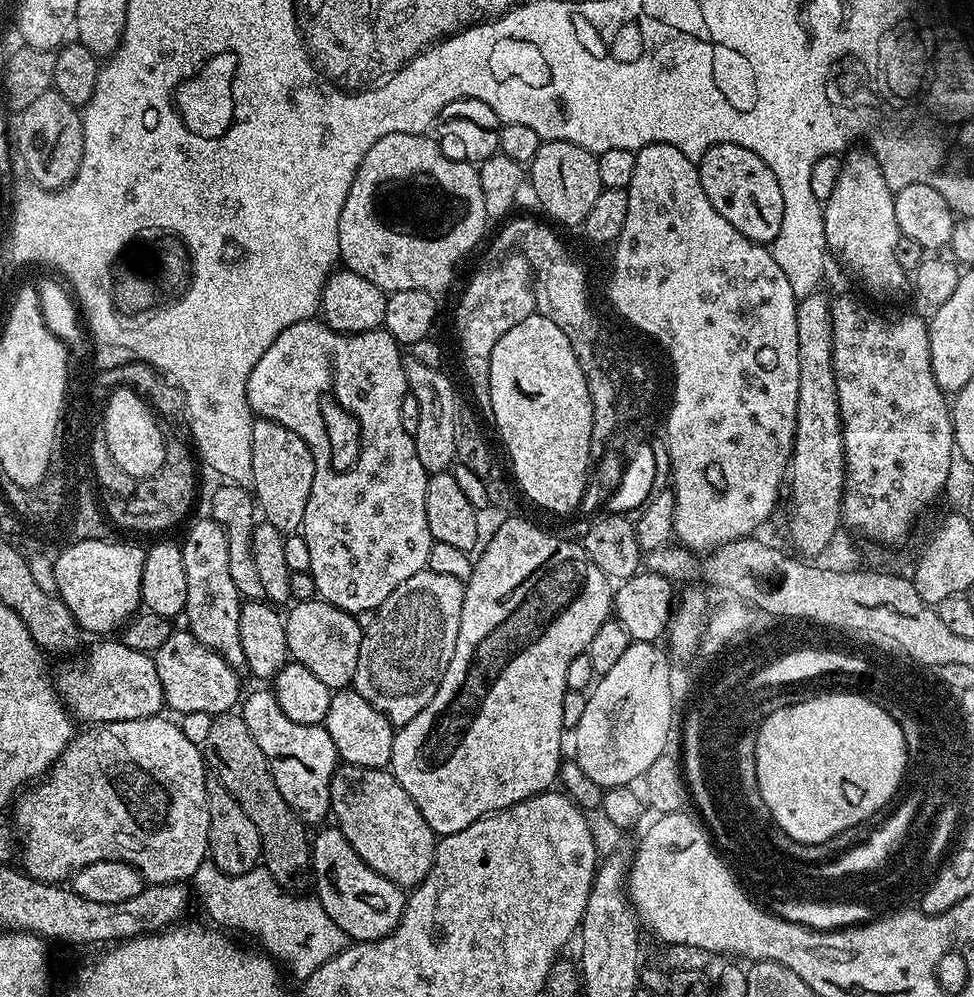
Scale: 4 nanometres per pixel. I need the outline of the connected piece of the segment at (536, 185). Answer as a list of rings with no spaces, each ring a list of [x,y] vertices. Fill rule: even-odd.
[[[546,140],[541,143],[530,165],[530,184],[531,180],[537,202],[560,224],[583,225],[586,214],[590,214],[590,206],[594,206],[602,191],[596,156],[582,146],[565,140]]]

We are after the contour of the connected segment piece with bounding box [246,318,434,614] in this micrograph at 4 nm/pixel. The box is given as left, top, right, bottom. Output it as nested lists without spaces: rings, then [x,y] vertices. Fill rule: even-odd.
[[[319,319],[303,320],[278,334],[274,338],[274,346],[258,358],[258,366],[250,370],[250,378],[246,382],[246,398],[248,405],[259,419],[273,420],[286,430],[294,430],[298,438],[306,442],[310,454],[314,458],[314,482],[310,514],[304,518],[302,535],[306,538],[306,546],[310,549],[310,566],[308,571],[314,578],[316,595],[327,604],[338,606],[353,614],[360,612],[375,613],[377,608],[406,582],[406,578],[414,578],[414,574],[425,571],[430,558],[430,546],[434,543],[430,534],[430,526],[426,526],[426,486],[429,472],[418,462],[418,450],[413,433],[402,430],[402,398],[408,392],[408,379],[404,369],[405,357],[400,357],[402,346],[384,331],[383,327],[372,332],[338,332],[328,334],[328,325]],[[328,358],[338,358],[338,374],[346,374],[344,380],[338,380],[338,390],[346,392],[346,400],[354,402],[356,412],[362,416],[364,424],[364,454],[362,464],[354,474],[338,476],[328,470],[328,448],[324,446],[326,430],[324,424],[318,422],[316,396],[320,392],[320,384],[326,380],[324,364]],[[360,378],[368,378],[364,386],[360,386]]]

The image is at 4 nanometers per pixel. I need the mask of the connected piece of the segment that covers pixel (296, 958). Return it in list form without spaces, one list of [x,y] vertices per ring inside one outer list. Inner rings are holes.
[[[206,858],[195,870],[192,884],[215,925],[255,930],[262,938],[265,951],[279,963],[284,962],[298,980],[307,979],[318,966],[336,957],[350,943],[350,937],[334,922],[319,899],[310,894],[298,896],[288,892],[284,889],[287,887],[269,874],[267,867],[257,866],[244,875],[230,876]]]

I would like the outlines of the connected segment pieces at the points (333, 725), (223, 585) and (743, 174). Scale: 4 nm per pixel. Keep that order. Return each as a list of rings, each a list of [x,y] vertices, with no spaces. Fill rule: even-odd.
[[[351,687],[333,691],[326,718],[322,723],[330,738],[334,738],[337,757],[343,763],[381,769],[387,769],[391,765],[392,743],[396,737],[393,724]]]
[[[211,518],[196,520],[182,539],[180,553],[182,566],[186,566],[186,606],[182,616],[188,619],[187,631],[202,646],[217,652],[235,672],[247,673],[246,654],[242,654],[242,637],[238,634],[242,597],[230,575],[226,530]]]
[[[715,144],[706,150],[706,154],[698,161],[700,169],[700,181],[702,190],[706,190],[706,198],[710,198],[710,206],[734,226],[748,240],[753,240],[756,244],[765,246],[771,245],[772,239],[778,234],[782,226],[782,214],[784,213],[784,203],[782,202],[782,186],[778,186],[778,178],[774,178],[774,170],[762,162],[758,154],[746,150],[737,144]]]

